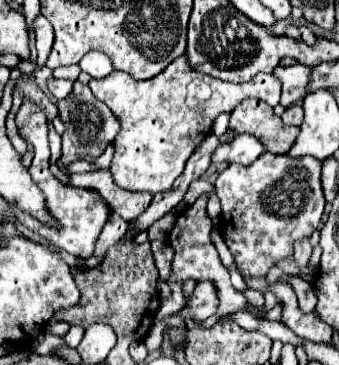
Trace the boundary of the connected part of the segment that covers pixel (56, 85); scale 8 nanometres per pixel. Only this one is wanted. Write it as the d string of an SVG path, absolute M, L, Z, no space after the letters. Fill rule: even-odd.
M54 77L46 83L46 87L54 93L56 99L66 99L70 95L70 91L72 91L72 83L70 81L66 81L66 79L54 79Z

